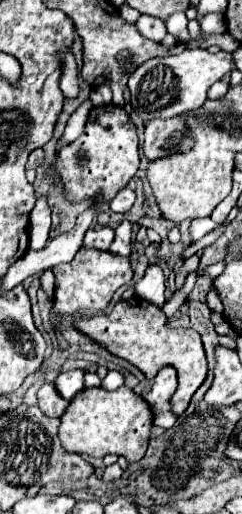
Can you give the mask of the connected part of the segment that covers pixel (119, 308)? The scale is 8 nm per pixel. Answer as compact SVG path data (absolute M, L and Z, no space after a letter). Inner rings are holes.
M137 299L137 305L133 305L131 301L119 301L109 315L79 317L73 321L73 327L79 333L87 335L91 341L105 347L111 355L135 365L145 373L145 377L155 377L163 365L175 367L178 386L170 403L172 411L177 415L187 409L193 393L207 377L207 357L199 333L195 329L171 329L167 325L165 313L145 299Z

